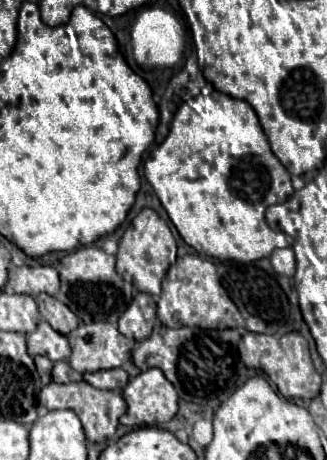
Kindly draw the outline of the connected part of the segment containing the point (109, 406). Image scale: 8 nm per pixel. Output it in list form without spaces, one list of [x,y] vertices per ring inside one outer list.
[[[85,381],[67,383],[67,385],[49,383],[47,387],[41,389],[39,405],[45,407],[47,411],[51,411],[51,409],[71,409],[71,411],[75,411],[77,417],[79,417],[81,423],[83,423],[85,437],[87,437],[89,441],[95,441],[95,443],[113,437],[113,435],[115,435],[115,429],[117,429],[119,417],[127,411],[127,405],[125,405],[125,399],[123,399],[121,391],[117,391],[117,389],[115,389],[115,391],[101,391],[101,389],[91,387],[91,385],[85,383]]]

